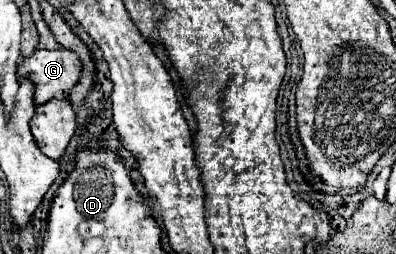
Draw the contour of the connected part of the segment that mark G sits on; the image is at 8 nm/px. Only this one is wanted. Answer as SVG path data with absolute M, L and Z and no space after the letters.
M36 50L24 58L16 76L28 78L34 84L34 102L44 104L52 98L64 96L82 72L82 62L74 52L60 50Z

